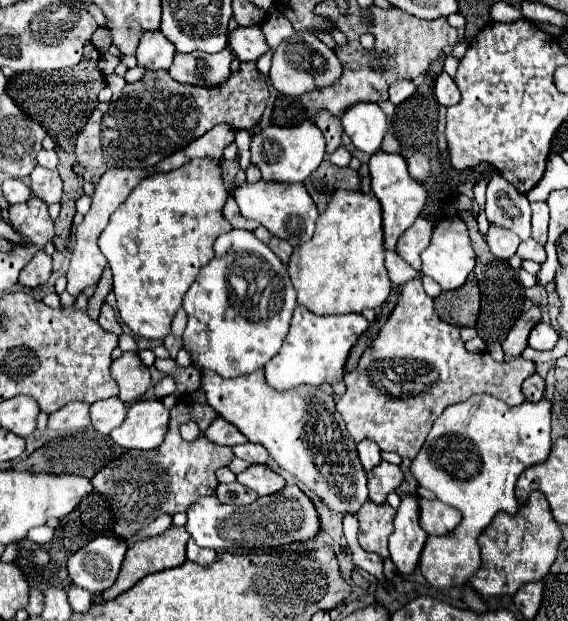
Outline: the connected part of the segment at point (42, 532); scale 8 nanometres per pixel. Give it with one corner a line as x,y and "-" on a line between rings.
47,525
37,527
37,529
31,529
31,531
27,533
27,539
35,541
35,543
39,543
39,545
47,543
51,537
53,537
53,529
51,529
51,527
47,527

